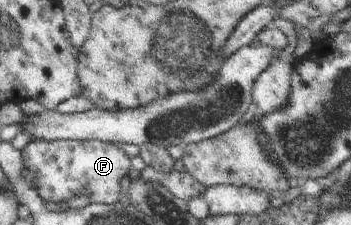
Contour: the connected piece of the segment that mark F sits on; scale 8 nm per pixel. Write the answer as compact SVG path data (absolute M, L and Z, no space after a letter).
M102 140L32 141L22 149L28 171L36 175L36 185L46 203L62 203L85 195L96 204L116 204L120 201L120 181L132 171L131 157L114 142Z

